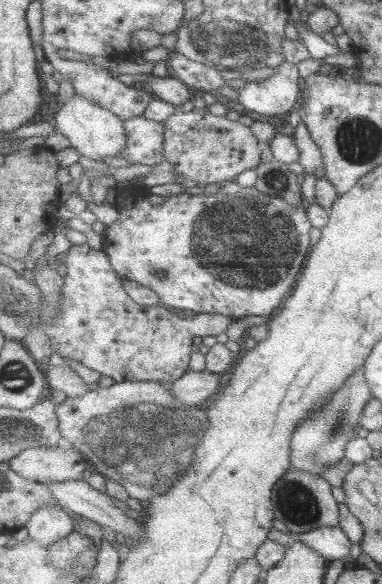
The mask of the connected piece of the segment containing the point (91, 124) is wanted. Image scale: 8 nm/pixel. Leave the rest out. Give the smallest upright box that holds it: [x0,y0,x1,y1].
[56,94,129,162]

